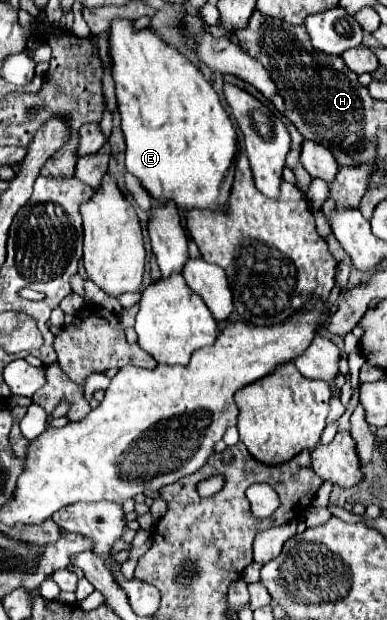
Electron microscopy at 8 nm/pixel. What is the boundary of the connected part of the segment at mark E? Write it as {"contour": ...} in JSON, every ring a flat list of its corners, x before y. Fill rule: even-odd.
{"contour":[[113,19,111,23,111,29,109,29,109,57,111,57,111,77,115,81,115,97,117,97,117,109,119,109,119,115,121,115,121,129,125,133,125,141,127,141,127,159,125,159,125,167,129,173,133,173,137,179,141,179,143,187,151,193,153,199,153,207,149,211,149,223,147,223,147,233,149,233,149,239,151,239,151,247,153,247,153,253,157,255,157,263,161,267,161,273,163,277,171,275,171,273,181,273,183,269,183,263,189,259,187,255,187,237,185,237,185,231,181,227,181,217,179,217,179,209,217,209,219,205,225,205,227,203,227,197,229,197,229,187,233,183,233,167,235,167,235,153,237,153,237,133,233,129,233,123,229,119,229,115,225,113,221,101,219,101,219,95,213,91,213,87,207,83,207,79,203,77,203,73,183,55,179,53,173,45,169,45,167,41,163,41,163,37,153,31,153,29,135,29,133,27,133,19]]}

